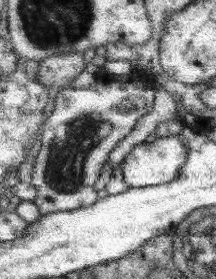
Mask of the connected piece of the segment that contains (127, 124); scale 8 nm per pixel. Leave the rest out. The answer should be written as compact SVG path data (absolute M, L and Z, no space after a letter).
M139 72L123 77L109 79L107 83L97 83L85 88L63 88L55 95L55 109L46 118L44 129L41 131L40 150L35 157L31 183L38 189L35 203L42 215L58 211L69 211L95 205L101 198L95 183L101 178L104 165L108 163L111 151L117 144L127 138L141 117L148 115L155 106L155 88L149 88L140 78Z

